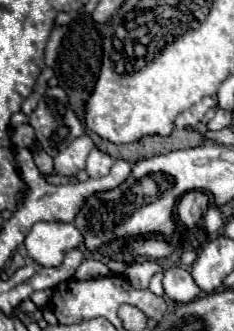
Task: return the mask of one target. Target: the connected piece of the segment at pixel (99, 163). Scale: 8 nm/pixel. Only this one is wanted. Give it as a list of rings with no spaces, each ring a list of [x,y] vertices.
[[[95,148],[95,150],[91,150],[91,154],[87,156],[87,174],[91,176],[91,178],[101,178],[101,176],[105,176],[107,172],[109,172],[109,168],[111,168],[111,164],[113,164],[113,158],[109,156],[109,154],[105,154],[105,152],[101,152],[99,148]]]

